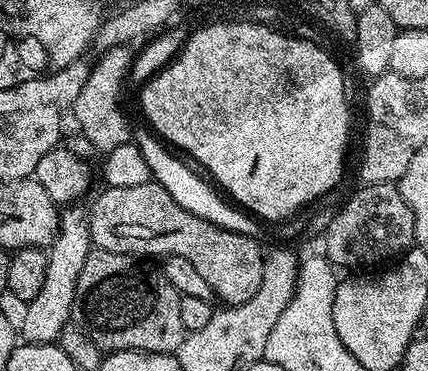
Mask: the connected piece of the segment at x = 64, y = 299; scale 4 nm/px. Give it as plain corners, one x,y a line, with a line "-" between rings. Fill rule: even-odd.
73,204
60,211
61,223
57,229
55,240
47,247
47,277
43,280
43,289
35,300
24,303
19,318
19,338
25,344
53,344
58,341
65,326
70,325
73,316
75,288
79,280
79,272
83,272
83,264
87,260
91,243
89,241
89,220
84,209

